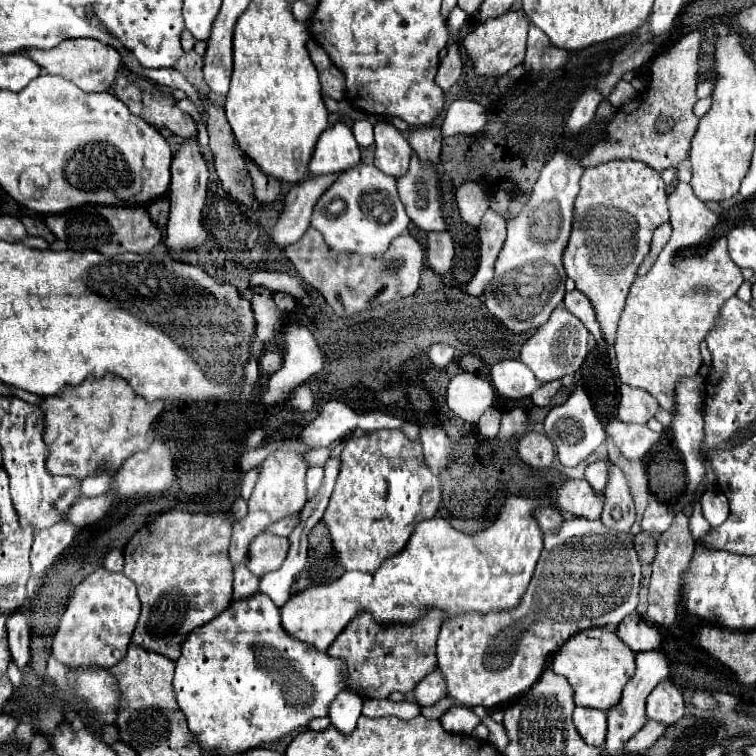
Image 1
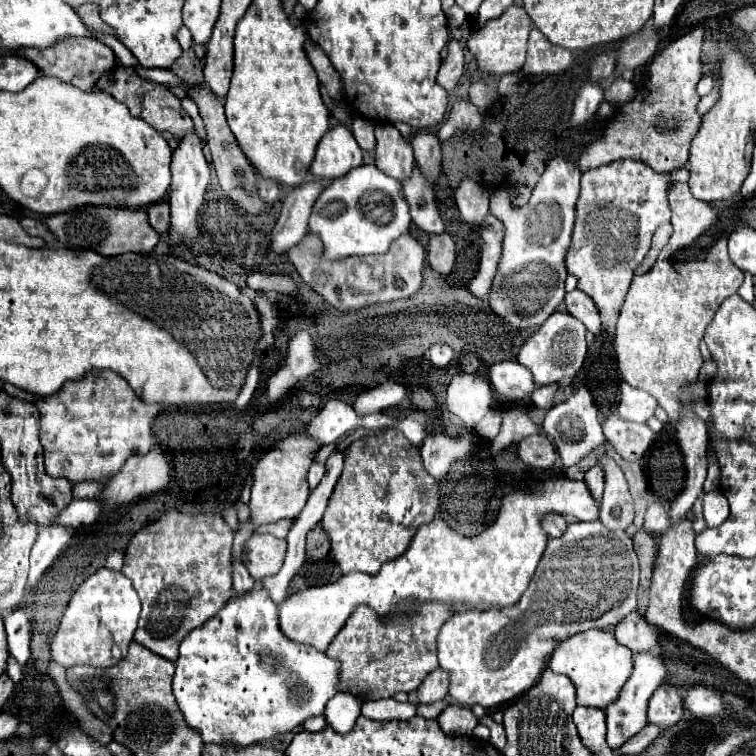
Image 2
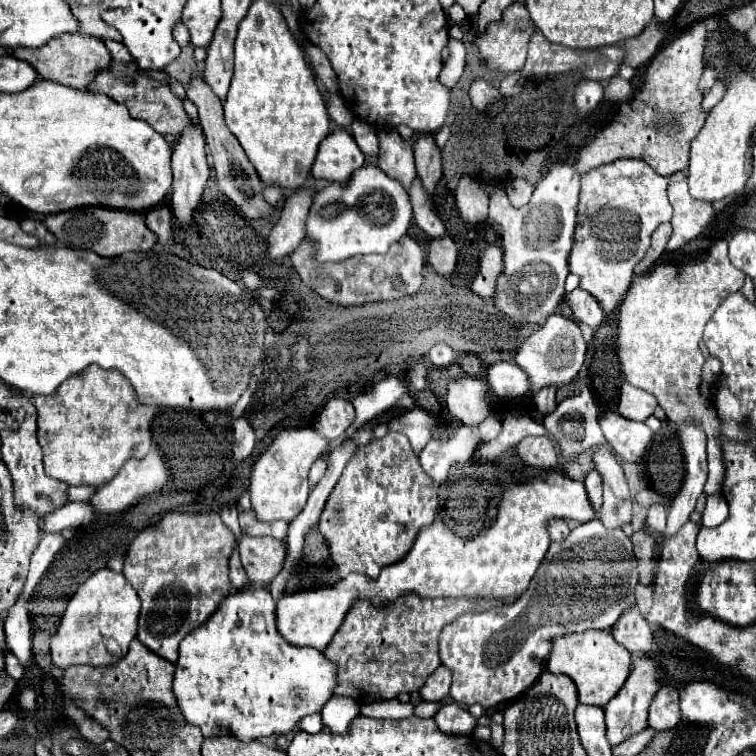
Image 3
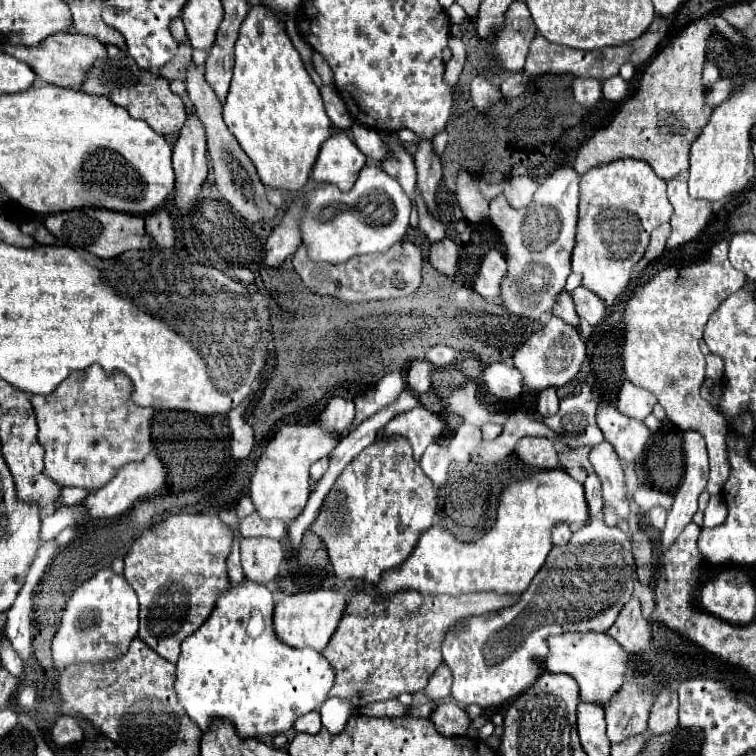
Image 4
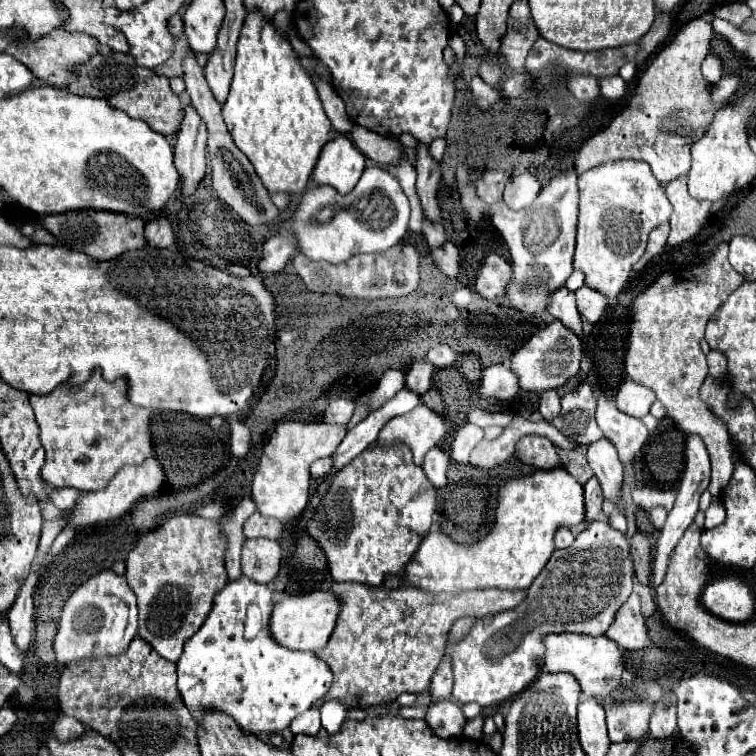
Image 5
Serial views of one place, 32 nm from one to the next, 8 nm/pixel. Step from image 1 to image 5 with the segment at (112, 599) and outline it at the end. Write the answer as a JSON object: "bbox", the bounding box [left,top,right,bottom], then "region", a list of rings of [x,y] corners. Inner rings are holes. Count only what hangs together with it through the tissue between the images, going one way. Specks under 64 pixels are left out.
{"bbox":[54,570,138,664],"region":[[[104,570],[84,582],[74,594],[66,600],[62,608],[62,618],[58,626],[58,634],[54,638],[56,664],[70,664],[82,658],[96,656],[118,656],[128,650],[132,638],[138,632],[138,606],[136,594],[128,586],[128,582],[114,574],[112,570]]]}

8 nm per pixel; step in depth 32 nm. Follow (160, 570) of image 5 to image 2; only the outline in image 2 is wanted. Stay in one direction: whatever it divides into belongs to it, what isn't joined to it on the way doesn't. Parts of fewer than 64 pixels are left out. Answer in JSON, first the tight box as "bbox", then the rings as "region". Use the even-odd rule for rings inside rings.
{"bbox":[122,510,234,662],"region":[[[178,510],[166,512],[160,520],[142,528],[132,538],[132,542],[126,548],[122,574],[132,580],[132,586],[136,588],[142,600],[140,622],[134,634],[134,640],[138,644],[176,662],[180,640],[188,632],[192,632],[192,628],[198,628],[200,624],[210,620],[224,606],[224,600],[228,600],[234,594],[232,592],[232,540],[234,540],[234,532],[222,520],[220,514],[184,514]]]}

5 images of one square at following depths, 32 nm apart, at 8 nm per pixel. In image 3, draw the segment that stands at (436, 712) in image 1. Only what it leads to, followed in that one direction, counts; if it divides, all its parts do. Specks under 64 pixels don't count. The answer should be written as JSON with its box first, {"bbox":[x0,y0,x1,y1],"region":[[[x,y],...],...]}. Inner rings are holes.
{"bbox":[414,702,440,718],"region":[[[420,702],[418,706],[414,706],[414,716],[432,718],[436,714],[436,708],[440,708],[438,702]]]}

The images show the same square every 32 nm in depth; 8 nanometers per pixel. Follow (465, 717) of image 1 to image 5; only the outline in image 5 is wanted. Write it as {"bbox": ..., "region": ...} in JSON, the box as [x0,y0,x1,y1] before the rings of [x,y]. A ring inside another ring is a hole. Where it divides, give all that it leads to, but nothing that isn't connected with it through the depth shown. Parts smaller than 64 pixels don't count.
{"bbox":[424,700,466,740],"region":[[[450,700],[432,702],[426,710],[424,720],[430,726],[430,730],[444,740],[462,736],[462,728],[466,724],[466,718],[464,718],[462,710],[458,708],[458,704],[450,702]]]}

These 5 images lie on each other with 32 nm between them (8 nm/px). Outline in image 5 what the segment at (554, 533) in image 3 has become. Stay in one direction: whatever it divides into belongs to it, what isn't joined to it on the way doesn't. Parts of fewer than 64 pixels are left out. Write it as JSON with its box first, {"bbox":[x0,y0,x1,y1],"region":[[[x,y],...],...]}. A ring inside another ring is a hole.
{"bbox":[554,528,574,548],"region":[[[560,528],[560,532],[556,532],[554,540],[556,540],[556,548],[568,548],[568,546],[572,546],[574,536],[568,528]]]}

